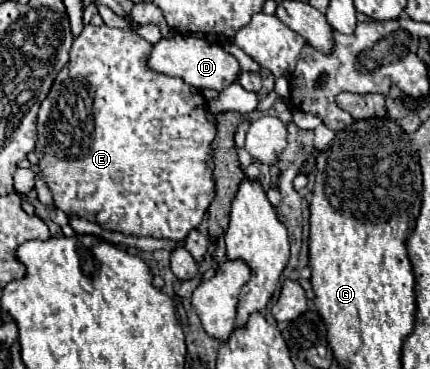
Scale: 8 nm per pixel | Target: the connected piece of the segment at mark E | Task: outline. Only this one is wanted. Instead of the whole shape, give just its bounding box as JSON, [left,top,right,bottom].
[36,25,216,241]

